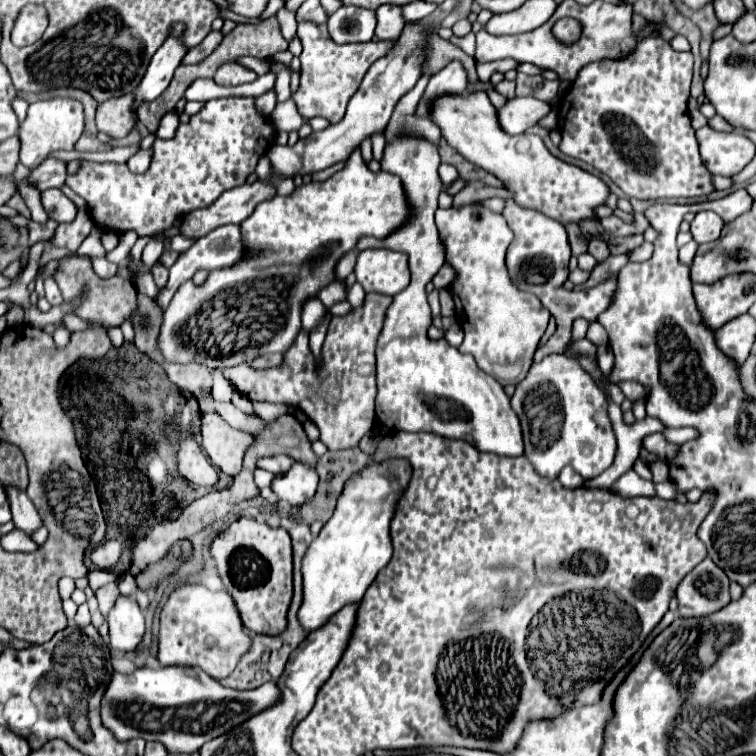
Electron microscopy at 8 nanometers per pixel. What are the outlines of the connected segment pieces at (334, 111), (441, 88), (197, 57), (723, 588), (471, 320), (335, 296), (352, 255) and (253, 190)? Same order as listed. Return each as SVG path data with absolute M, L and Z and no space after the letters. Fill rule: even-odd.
M300 22L298 36L304 48L300 54L300 62L302 62L300 88L294 94L298 112L304 116L304 120L322 116L330 124L338 124L344 118L348 100L358 90L366 70L378 58L386 56L392 50L392 42L390 40L370 40L370 42L358 42L358 44L336 44L328 34L326 24L312 24L312 22Z
M460 62L448 64L444 70L440 70L436 76L430 78L418 106L416 106L416 116L418 118L428 118L432 114L432 104L438 96L460 96L468 88L466 72Z
M210 32L196 48L192 48L192 50L188 50L188 54L184 56L184 60L182 60L182 64L196 64L196 62L200 62L200 60L204 60L218 44L220 44L220 40L222 40L224 36L222 36L222 32Z
M704 558L676 590L682 618L710 616L730 604L728 576L710 558Z
M474 204L448 210L438 208L436 224L446 244L446 260L458 272L456 284L450 288L456 302L456 320L464 330L464 342L458 350L472 354L478 368L494 376L494 366L520 364L520 374L510 380L512 384L520 382L526 376L534 350L548 328L550 312L536 296L520 292L508 278L504 256L512 242L512 230L500 214ZM478 294L484 296L478 300Z
M334 281L318 292L318 298L330 308L334 304L346 300L346 285L342 282Z
M354 248L352 252L348 252L348 256L344 256L344 260L340 260L340 264L336 266L336 274L338 274L340 278L344 278L344 276L348 276L348 274L354 272L354 266L356 266L356 258L358 258L358 254L360 254L360 250Z
M256 180L254 184L242 184L238 188L232 188L224 192L214 204L190 212L180 224L180 234L184 238L198 240L218 226L240 224L254 212L256 204L274 194L276 190L268 182L260 180Z

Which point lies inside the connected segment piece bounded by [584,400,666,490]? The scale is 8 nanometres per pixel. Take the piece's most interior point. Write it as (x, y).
(629, 438)

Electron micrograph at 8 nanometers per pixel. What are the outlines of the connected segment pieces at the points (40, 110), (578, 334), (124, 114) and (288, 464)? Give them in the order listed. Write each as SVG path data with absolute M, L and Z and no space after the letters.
M52 98L30 104L28 116L20 124L20 162L28 168L38 168L52 152L74 150L74 144L80 138L82 130L84 130L84 114L82 104L78 100Z
M576 318L574 324L572 324L572 340L574 340L574 342L576 342L576 340L582 340L582 338L586 336L588 326L590 326L588 320L584 320L584 318Z
M124 94L104 104L98 104L96 112L98 132L108 134L110 138L124 138L134 126L130 104L132 104L132 94Z
M270 456L270 458L260 460L258 468L264 468L264 470L268 470L272 474L284 474L284 472L288 472L292 468L292 464L294 464L294 460L290 456Z

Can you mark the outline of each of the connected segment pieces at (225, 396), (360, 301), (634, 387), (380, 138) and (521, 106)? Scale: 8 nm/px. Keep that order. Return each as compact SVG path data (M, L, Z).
M222 370L213 371L213 390L214 398L231 402L233 387L227 380L225 380Z
M360 284L348 286L348 302L350 302L354 308L362 308L362 306L364 306L364 298L366 298L366 292L362 290Z
M623 381L618 386L629 400L639 400L646 397L645 387L635 381Z
M383 133L373 134L371 137L373 158L380 161L383 156L384 147L386 144Z
M512 98L506 102L504 108L498 110L500 126L508 134L522 134L528 128L536 126L544 116L548 116L550 104L538 98Z

